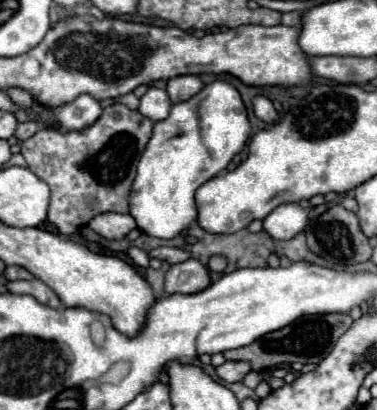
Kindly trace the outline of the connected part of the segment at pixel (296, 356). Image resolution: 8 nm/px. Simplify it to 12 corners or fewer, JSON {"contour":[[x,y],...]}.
{"contour":[[312,314],[224,352],[264,372],[322,362],[352,324]]}

